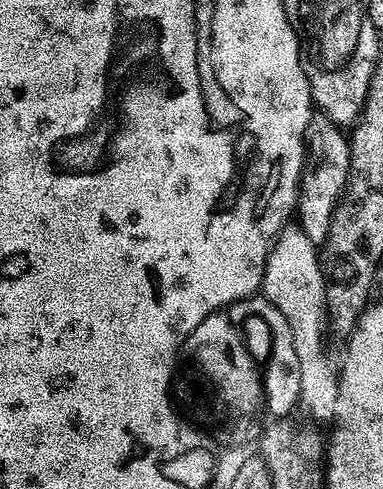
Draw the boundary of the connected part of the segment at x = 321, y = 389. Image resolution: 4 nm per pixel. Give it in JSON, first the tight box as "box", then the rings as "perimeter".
{"box":[262,224,338,419],"perimeter":[[[289,224],[281,230],[272,244],[266,260],[262,294],[286,316],[293,329],[294,347],[298,352],[302,370],[300,402],[316,418],[331,419],[338,404],[337,371],[332,370],[332,362],[324,358],[326,343],[326,288],[324,287],[324,268],[318,253],[317,243],[300,230],[299,225]]]}

